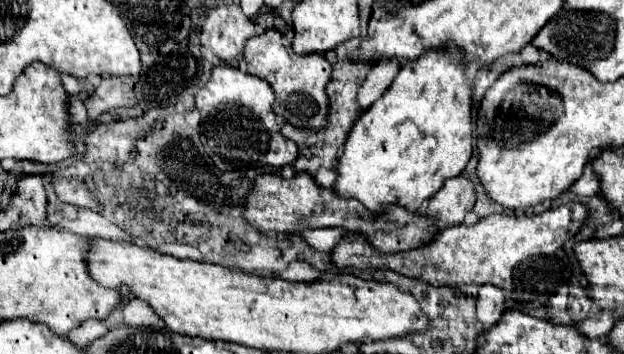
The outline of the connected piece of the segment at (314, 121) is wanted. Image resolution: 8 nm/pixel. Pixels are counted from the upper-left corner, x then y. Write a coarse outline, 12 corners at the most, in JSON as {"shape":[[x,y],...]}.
{"shape":[[279,30],[253,36],[247,72],[269,82],[273,110],[297,128],[327,122],[331,64],[295,54]]}

